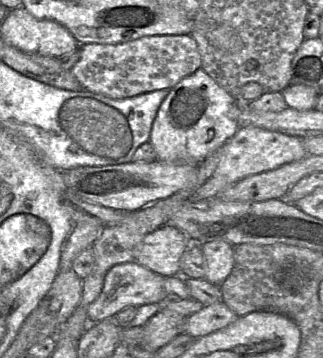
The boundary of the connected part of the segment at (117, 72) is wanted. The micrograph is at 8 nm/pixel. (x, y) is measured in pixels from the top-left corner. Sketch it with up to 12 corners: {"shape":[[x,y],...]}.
{"shape":[[191,35],[84,46],[85,91],[171,90],[201,66]]}

